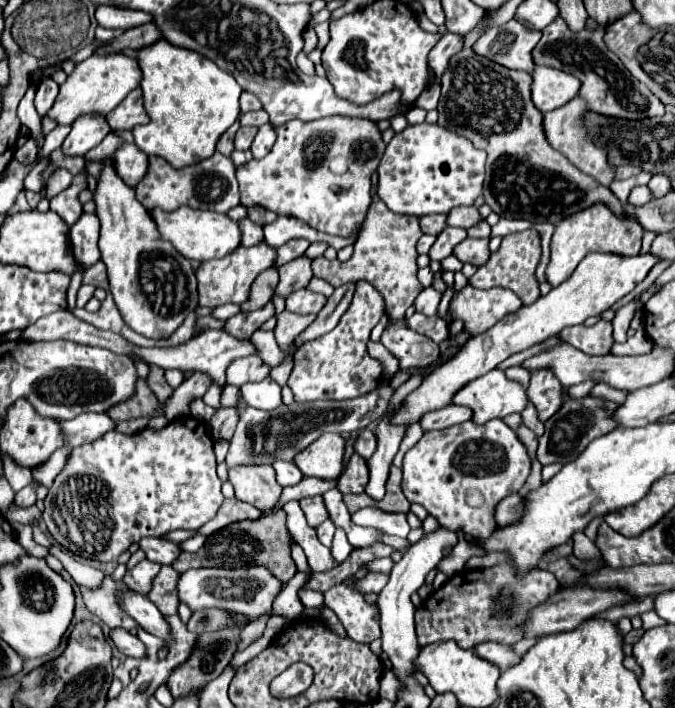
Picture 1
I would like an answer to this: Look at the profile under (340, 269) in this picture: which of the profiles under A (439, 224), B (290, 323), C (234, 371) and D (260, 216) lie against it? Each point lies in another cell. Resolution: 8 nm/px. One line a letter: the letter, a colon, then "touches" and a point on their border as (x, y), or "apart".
A: touches (420, 225)
B: apart
C: apart
D: apart

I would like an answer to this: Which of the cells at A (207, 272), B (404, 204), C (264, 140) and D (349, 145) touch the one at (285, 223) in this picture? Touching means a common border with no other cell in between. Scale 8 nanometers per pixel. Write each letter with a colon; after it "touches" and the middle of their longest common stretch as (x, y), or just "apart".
A: touches (269, 245)
B: apart
C: apart
D: touches (315, 228)

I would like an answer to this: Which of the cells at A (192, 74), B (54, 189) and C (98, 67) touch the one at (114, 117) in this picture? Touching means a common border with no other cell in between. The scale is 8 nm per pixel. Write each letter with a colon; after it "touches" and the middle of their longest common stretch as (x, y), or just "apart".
A: touches (145, 110)
B: apart
C: touches (122, 99)

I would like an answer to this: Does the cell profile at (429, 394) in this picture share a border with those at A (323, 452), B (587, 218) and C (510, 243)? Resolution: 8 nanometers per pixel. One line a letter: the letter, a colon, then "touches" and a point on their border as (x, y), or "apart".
A: apart
B: touches (594, 252)
C: touches (533, 302)

